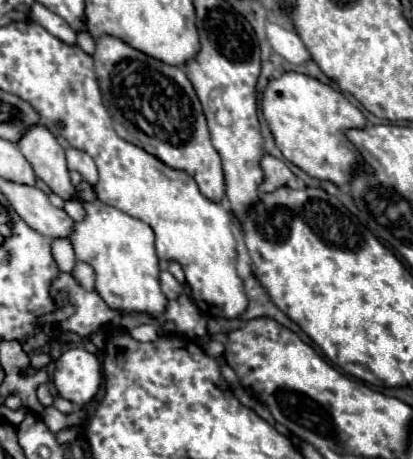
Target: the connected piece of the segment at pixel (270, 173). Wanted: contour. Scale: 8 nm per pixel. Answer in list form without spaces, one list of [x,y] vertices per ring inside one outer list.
[[[265,155],[261,159],[261,169],[265,173],[265,181],[259,185],[259,193],[273,193],[279,187],[297,189],[297,179],[283,161],[271,155]]]

